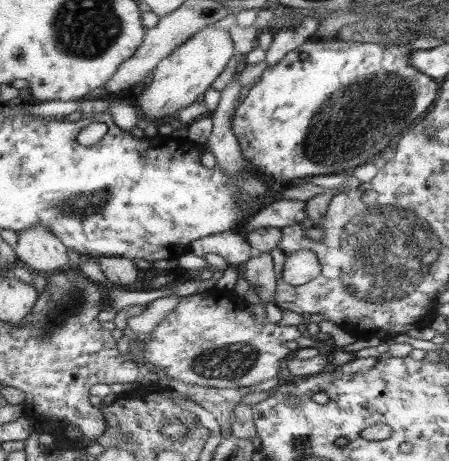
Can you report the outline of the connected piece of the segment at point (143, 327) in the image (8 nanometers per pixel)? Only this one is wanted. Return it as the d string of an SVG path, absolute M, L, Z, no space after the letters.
M171 294L155 299L145 307L145 310L139 316L128 316L126 322L130 335L135 338L139 333L147 335L151 333L155 326L157 326L157 323L163 319L165 313L169 313L179 303L181 297L183 296Z

